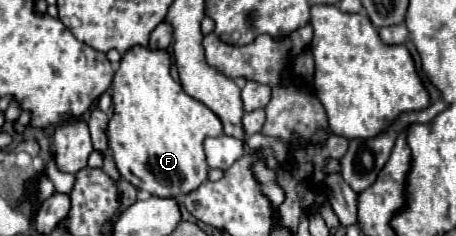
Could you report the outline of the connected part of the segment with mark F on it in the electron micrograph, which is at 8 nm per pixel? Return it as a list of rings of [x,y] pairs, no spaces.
[[[133,46],[121,58],[121,64],[113,76],[113,114],[107,124],[107,140],[113,160],[121,178],[135,184],[139,190],[147,190],[153,196],[181,196],[195,190],[209,172],[203,152],[203,140],[207,136],[221,136],[221,120],[201,102],[191,98],[179,82],[171,78],[171,56],[167,50],[151,50],[147,46]]]

